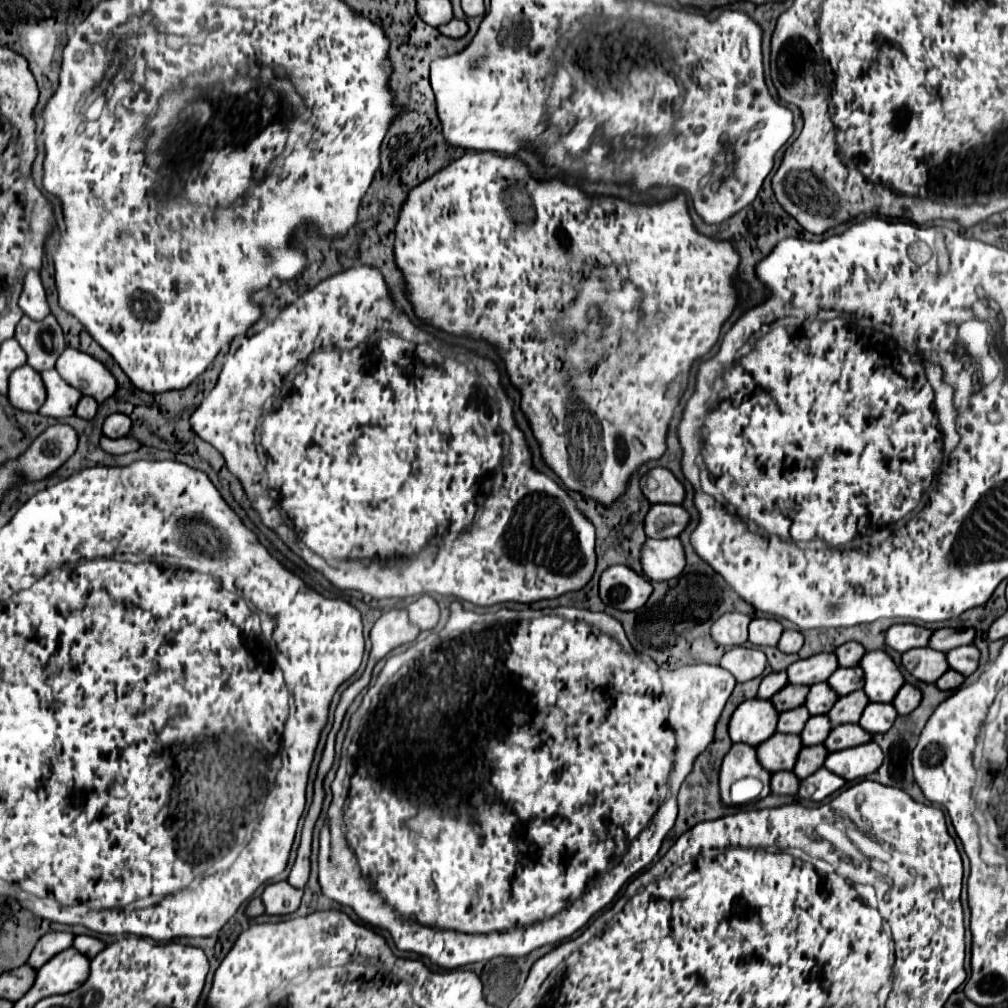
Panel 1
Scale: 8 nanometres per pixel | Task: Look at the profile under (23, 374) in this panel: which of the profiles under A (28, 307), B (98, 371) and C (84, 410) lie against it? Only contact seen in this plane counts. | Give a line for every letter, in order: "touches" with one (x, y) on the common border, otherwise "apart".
A: apart
B: apart
C: apart

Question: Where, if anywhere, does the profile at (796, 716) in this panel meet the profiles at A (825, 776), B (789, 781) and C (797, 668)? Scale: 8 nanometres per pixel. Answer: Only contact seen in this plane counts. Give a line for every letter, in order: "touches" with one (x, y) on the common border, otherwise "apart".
A: apart
B: apart
C: apart

